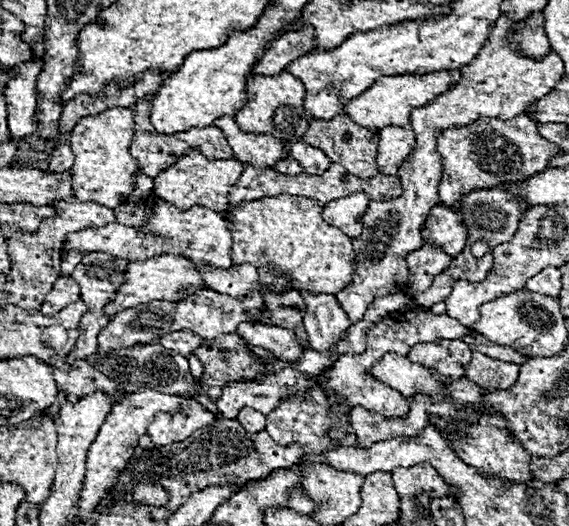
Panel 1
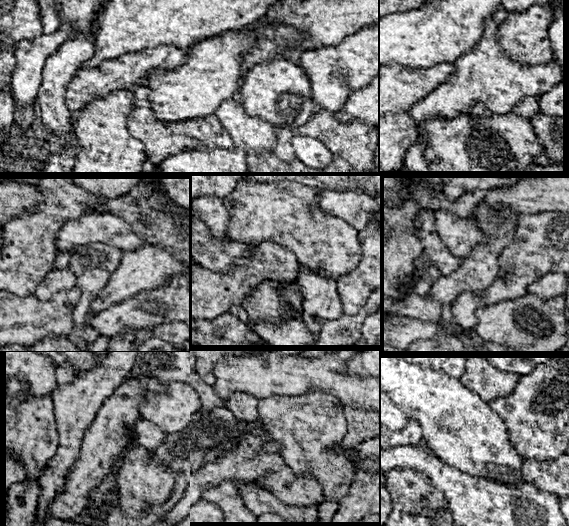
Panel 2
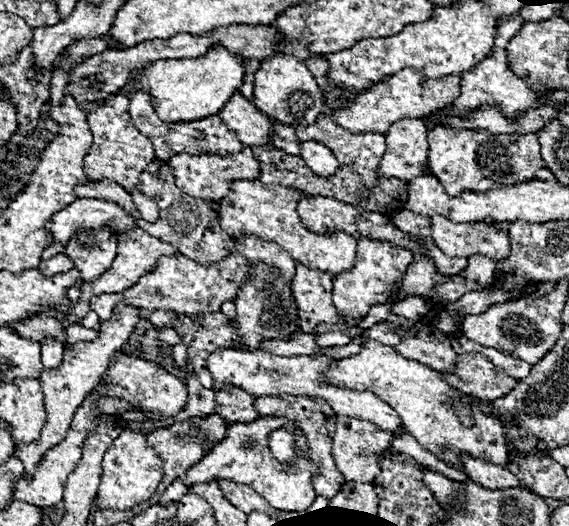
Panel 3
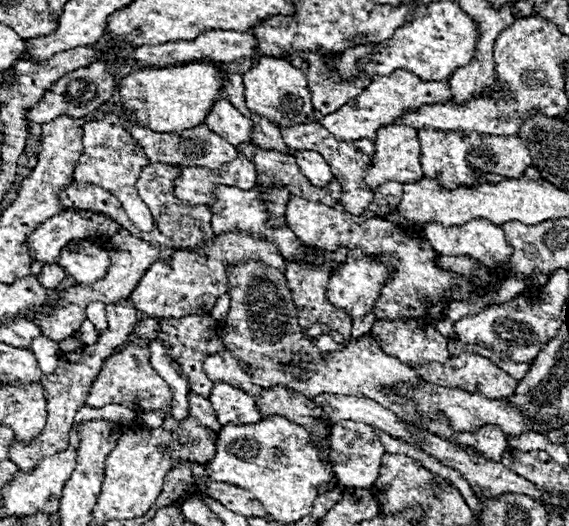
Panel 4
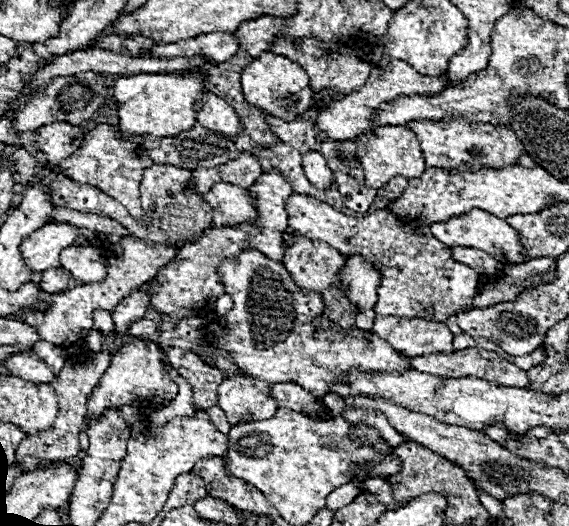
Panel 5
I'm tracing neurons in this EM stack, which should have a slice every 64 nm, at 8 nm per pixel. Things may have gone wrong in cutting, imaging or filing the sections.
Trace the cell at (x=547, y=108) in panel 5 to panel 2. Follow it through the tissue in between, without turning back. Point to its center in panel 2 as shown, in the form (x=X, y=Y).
(x=558, y=135)

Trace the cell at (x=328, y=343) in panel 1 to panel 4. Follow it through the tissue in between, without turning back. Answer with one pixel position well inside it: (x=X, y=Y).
(x=309, y=285)

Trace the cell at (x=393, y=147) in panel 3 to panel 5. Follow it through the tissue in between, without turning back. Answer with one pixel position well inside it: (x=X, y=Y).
(x=388, y=151)

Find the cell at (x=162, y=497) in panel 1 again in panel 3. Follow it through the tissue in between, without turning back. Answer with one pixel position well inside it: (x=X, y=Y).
(x=131, y=471)

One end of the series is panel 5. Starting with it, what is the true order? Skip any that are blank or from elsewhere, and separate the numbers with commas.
5, 4, 3, 2, 1

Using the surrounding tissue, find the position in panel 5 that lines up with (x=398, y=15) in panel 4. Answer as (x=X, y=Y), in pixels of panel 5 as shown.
(x=394, y=9)

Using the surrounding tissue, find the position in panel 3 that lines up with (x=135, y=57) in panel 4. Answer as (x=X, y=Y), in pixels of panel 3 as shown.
(x=144, y=49)

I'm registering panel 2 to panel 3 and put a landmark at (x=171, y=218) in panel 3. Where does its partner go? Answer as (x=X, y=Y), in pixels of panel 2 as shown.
(x=168, y=230)

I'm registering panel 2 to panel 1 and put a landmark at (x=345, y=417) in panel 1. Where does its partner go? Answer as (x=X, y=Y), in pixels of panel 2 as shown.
(x=338, y=407)

